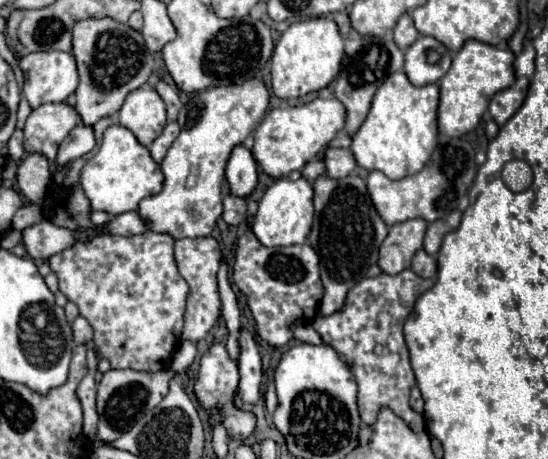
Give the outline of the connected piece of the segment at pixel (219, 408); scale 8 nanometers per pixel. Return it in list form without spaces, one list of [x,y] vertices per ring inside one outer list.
[[[212,344],[208,352],[200,358],[198,362],[198,374],[194,378],[194,394],[198,402],[202,404],[204,410],[208,410],[210,416],[210,426],[222,424],[232,440],[244,442],[250,438],[256,430],[256,416],[250,410],[240,410],[234,404],[234,390],[238,386],[238,366],[236,362],[228,356],[224,344]]]

